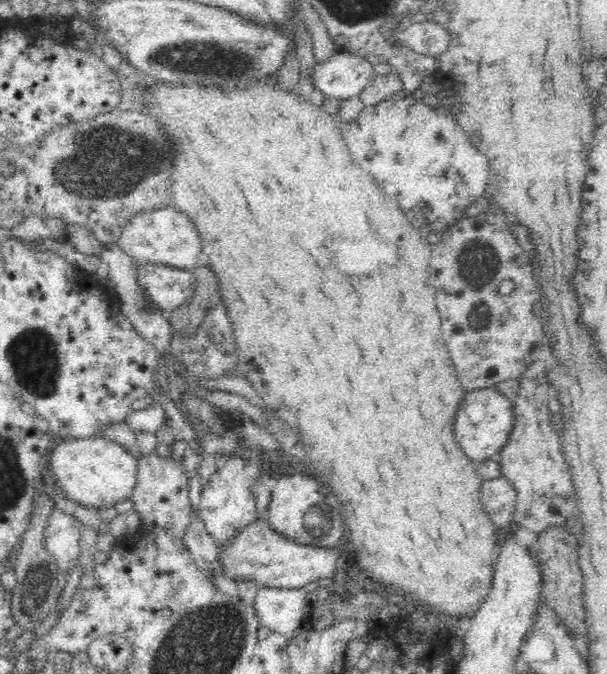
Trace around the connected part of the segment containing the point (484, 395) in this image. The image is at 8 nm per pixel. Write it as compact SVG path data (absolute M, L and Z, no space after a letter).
M493 387L467 392L456 412L454 436L468 458L474 458L474 460L495 458L513 432L516 415L514 415L512 400Z

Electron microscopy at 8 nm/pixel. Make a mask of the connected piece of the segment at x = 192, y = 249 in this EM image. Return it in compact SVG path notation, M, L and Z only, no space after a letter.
M174 208L136 214L119 234L117 245L139 266L152 263L155 267L166 265L176 269L195 271L199 268L201 238L186 214Z

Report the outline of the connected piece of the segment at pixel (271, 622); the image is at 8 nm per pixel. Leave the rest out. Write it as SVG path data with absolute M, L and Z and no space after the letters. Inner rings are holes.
M260 587L253 607L262 625L289 639L306 629L311 614L307 588Z

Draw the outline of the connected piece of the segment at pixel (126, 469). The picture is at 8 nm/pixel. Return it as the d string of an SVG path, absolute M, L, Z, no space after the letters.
M106 437L57 439L46 460L47 486L57 484L69 500L85 507L106 508L131 496L137 483L138 456Z

